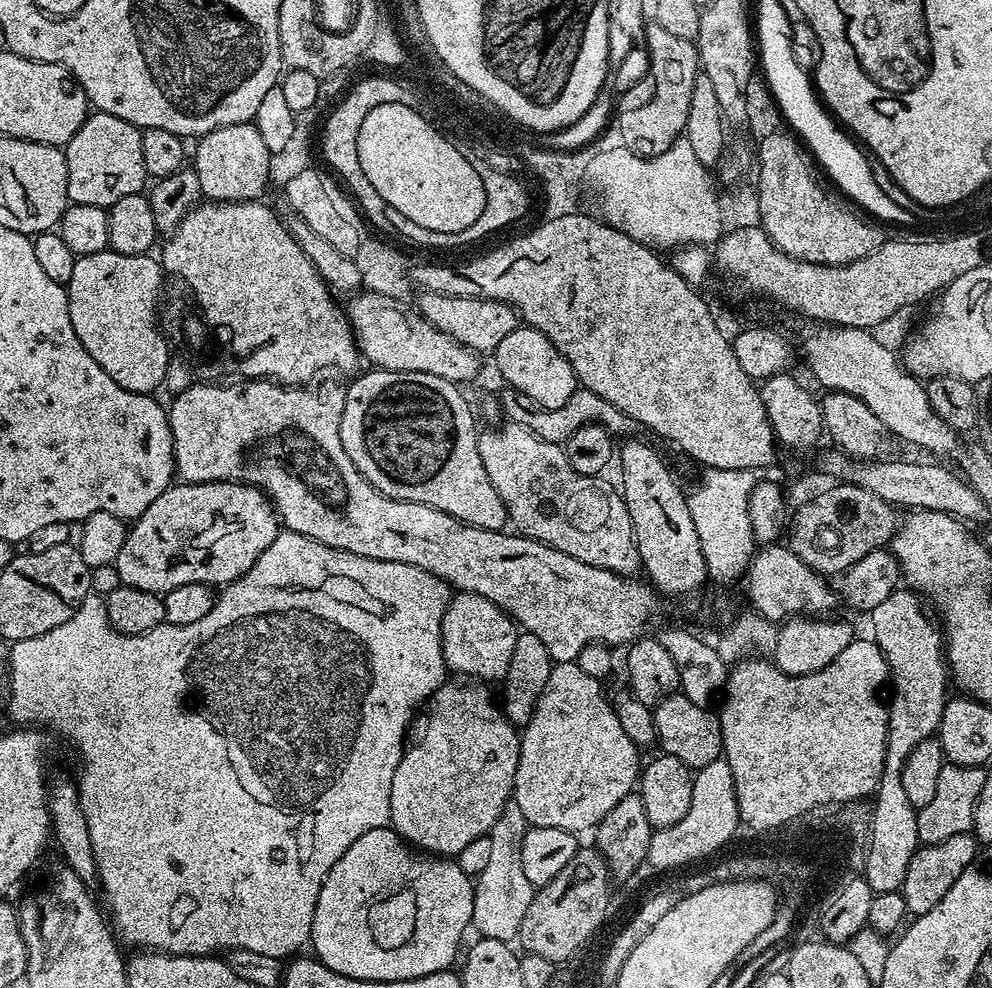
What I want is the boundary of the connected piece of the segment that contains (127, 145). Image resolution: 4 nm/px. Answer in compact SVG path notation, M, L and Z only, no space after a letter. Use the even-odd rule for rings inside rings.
M93 111L62 151L68 171L68 199L72 204L108 210L122 198L145 191L144 180L149 179L149 174L142 162L142 131L122 118L114 118L114 114Z

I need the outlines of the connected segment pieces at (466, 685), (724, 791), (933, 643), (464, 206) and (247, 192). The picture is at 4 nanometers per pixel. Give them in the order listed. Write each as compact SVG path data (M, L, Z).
M452 678L441 684L440 689L426 702L426 707L423 709L423 712L425 711L424 717L422 717L422 712L419 719L415 721L414 736L416 732L417 740L413 744L411 741L405 747L404 757L398 762L398 766L394 770L394 782L390 786L391 827L395 828L396 833L409 845L415 846L425 853L435 854L441 858L455 858L469 842L474 842L474 838L482 838L489 835L494 822L502 814L503 807L506 806L508 800L512 799L514 774L518 770L518 758L520 757L520 732L517 725L508 721L508 717L504 715L501 705L497 701L496 704L492 701L488 688L489 685L487 683L473 682L468 678Z
M723 758L710 762L710 766L695 769L690 810L686 810L686 818L682 818L682 822L674 822L674 826L653 831L647 863L656 868L680 868L683 864L692 864L695 860L718 851L723 844L730 843L736 827L741 827L741 824L730 766Z
M897 590L890 593L871 610L871 639L882 650L888 663L892 701L887 701L888 741L884 773L876 783L873 808L873 828L870 854L862 863L862 875L873 890L894 892L900 889L910 866L910 858L920 844L918 838L917 808L910 802L902 787L902 769L906 758L918 746L918 742L937 735L942 710L949 695L950 669L946 659L946 645L937 621L924 613L921 597L912 590Z
M410 106L388 108L384 112L373 115L371 120L364 120L361 124L365 131L370 130L358 141L358 159L368 164L370 174L376 188L382 190L386 198L400 207L400 212L408 212L412 220L420 220L420 224L428 224L428 228L464 228L464 224L472 224L476 220L476 212L480 212L480 204L484 204L484 192L480 192L480 180L476 180L476 172L420 120L421 115L411 116Z
M255 123L222 126L210 134L199 137L194 167L200 183L200 195L208 202L237 204L243 200L259 201L270 188L270 162L272 152L266 150L262 134Z

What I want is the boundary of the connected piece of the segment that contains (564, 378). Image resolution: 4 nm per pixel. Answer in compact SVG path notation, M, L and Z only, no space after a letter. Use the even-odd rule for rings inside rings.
M518 326L502 342L498 342L494 353L496 368L507 387L516 392L526 394L526 398L534 398L538 406L557 408L566 406L570 394L574 394L578 381L570 362L556 349L556 344L544 334L527 326Z

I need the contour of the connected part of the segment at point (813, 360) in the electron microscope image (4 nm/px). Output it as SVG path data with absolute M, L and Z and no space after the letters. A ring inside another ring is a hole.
M823 322L817 323L804 336L804 360L808 363L809 370L816 375L817 382L822 386L821 389L854 394L854 398L870 406L874 418L878 418L878 422L882 422L882 426L891 435L893 432L898 439L905 440L908 444L917 444L918 447L933 452L936 455L933 457L936 458L944 458L940 456L948 456L955 450L958 433L950 426L946 426L942 418L938 418L938 414L930 406L927 387L902 367L897 353L895 356L869 329L841 328Z

